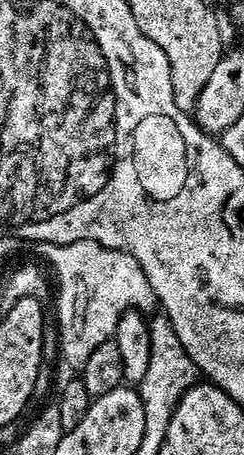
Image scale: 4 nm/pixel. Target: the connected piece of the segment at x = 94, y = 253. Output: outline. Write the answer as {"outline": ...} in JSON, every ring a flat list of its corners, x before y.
{"outline":[[87,240,68,246,37,242,34,250,56,269,60,281,60,354,68,366,84,366,90,352,115,335,118,320,127,310,148,312,157,305,138,260,126,252]]}

